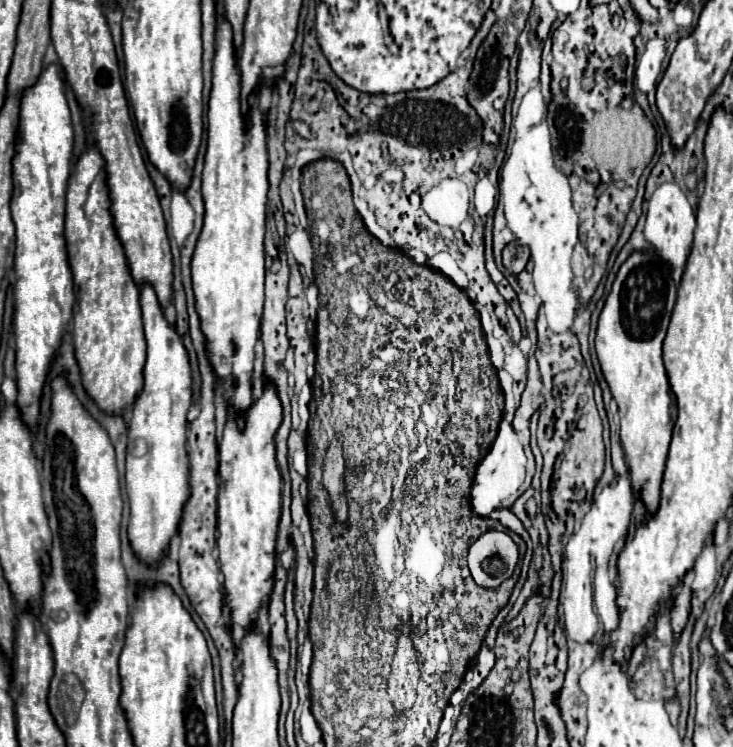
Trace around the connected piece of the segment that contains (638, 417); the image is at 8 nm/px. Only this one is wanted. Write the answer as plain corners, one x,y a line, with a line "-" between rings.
654,249
634,251
616,273
596,333
600,367
620,409
620,441
632,475
634,497
640,497
650,513
658,507
666,451
676,419
676,403
662,361
662,341
674,303
676,283
670,265

